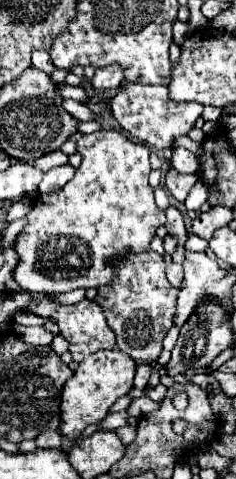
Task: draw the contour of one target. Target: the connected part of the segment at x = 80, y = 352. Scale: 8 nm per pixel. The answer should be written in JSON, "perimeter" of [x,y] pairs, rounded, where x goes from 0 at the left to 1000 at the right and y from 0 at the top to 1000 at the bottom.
{"perimeter":[[[153,612],[136,616],[153,624],[144,637],[127,637],[119,645],[136,653],[153,653],[161,662],[220,662],[237,670],[237,678],[254,683],[254,699],[280,704],[280,712],[297,716],[297,737],[305,737],[305,766],[331,762],[347,749],[364,749],[373,741],[424,733],[424,729],[483,729],[492,712],[483,712],[483,695],[475,687],[458,683],[449,674],[449,662],[432,653],[432,641],[398,628],[339,628],[322,637],[297,637],[297,641],[263,641],[263,637],[237,637],[212,628],[212,620],[161,620]]]}

